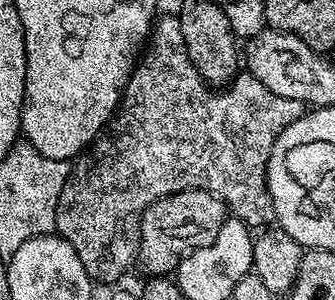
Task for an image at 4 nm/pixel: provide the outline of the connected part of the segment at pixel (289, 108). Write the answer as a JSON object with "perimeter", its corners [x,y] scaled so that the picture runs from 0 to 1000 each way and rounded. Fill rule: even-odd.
{"perimeter":[[[487,53],[460,77],[457,97],[445,117],[445,150],[424,170],[421,190],[406,203],[403,233],[391,247],[391,263],[379,270],[379,290],[367,300],[367,320],[355,330],[355,353],[331,387],[304,447],[272,477],[266,497],[221,530],[209,557],[200,610],[182,630],[182,653],[170,673],[164,763],[179,793],[206,800],[218,813],[218,840],[230,840],[230,857],[242,880],[254,880],[254,907],[287,943],[343,940],[379,897],[406,883],[415,853],[415,750],[421,720],[445,680],[481,667],[507,647],[552,640],[555,633],[618,633],[666,663],[669,677],[684,680],[684,700],[699,723],[743,760],[797,760],[821,740],[821,697],[815,667],[803,653],[797,620],[797,550],[803,520],[815,507],[815,480],[839,440],[863,413],[875,413],[890,393],[904,390],[910,377],[907,343],[887,333],[863,333],[803,307],[779,267],[767,267],[746,240],[716,240],[701,250],[675,293],[633,293],[606,270],[606,257],[588,240],[576,200],[564,200],[564,173],[552,160],[552,120],[540,120],[540,80],[531,57]]]}

